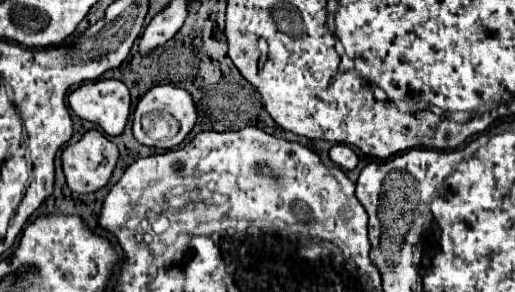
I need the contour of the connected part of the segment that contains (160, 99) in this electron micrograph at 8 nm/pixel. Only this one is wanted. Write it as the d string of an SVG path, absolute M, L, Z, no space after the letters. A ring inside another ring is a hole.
M169 83L167 85L155 85L139 99L139 103L135 107L135 113L133 113L133 135L135 135L135 139L139 143L149 145L149 147L165 147L165 149L177 147L185 139L185 135L193 129L195 119L197 119L197 111L195 111L191 95L185 89L169 85ZM155 109L165 109L167 113L171 113L179 121L181 129L179 129L179 133L173 139L153 141L153 139L149 139L143 133L139 119L141 119L141 115L145 115L149 111L155 111Z

